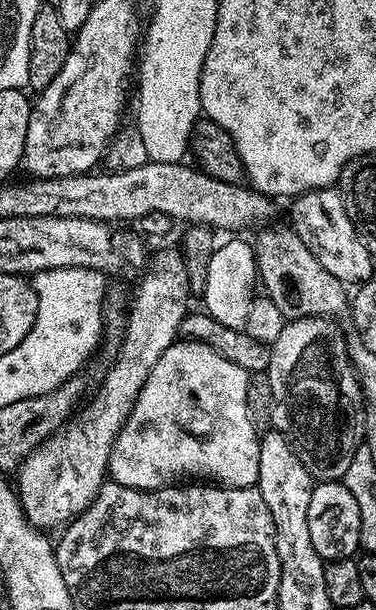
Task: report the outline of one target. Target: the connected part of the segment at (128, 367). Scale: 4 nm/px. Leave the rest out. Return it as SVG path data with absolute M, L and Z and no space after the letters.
M178 248L163 249L159 254L154 254L153 265L156 269L139 285L139 290L133 293L133 300L129 305L127 314L127 330L123 336L123 342L119 345L115 356L115 363L103 379L103 386L99 389L99 402L95 410L88 417L72 420L62 431L55 433L47 441L43 441L33 452L23 460L17 470L17 494L19 503L23 506L23 512L28 521L40 531L51 531L54 525L66 526L75 520L80 513L85 512L89 503L97 495L104 481L108 480L107 464L113 451L113 443L121 431L121 427L127 422L131 414L133 403L137 395L141 395L141 387L145 387L145 379L149 379L149 371L157 364L157 359L165 355L165 351L174 345L179 332L181 319L189 312L187 300L187 263L183 260L182 252Z

